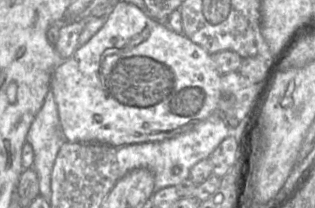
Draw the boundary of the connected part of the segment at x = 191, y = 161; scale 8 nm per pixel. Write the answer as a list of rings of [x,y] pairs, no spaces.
[[[214,113],[194,127],[173,138],[159,142],[145,142],[117,147],[116,158],[120,178],[134,169],[145,168],[154,175],[154,192],[176,186],[189,178],[191,168],[207,159],[220,143],[229,136],[228,126],[220,113]]]

